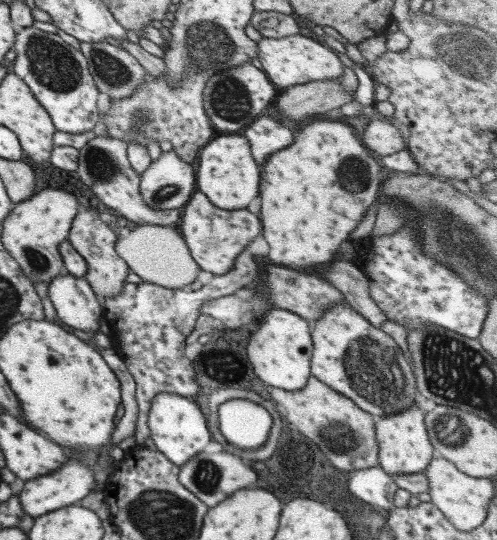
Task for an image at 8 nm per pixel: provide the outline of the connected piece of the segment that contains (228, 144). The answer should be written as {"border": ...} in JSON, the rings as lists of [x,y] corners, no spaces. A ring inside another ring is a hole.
{"border":[[[242,134],[219,135],[210,139],[197,154],[194,165],[195,191],[204,194],[208,202],[220,210],[247,209],[249,204],[258,196],[258,166],[252,158],[249,142]]]}

